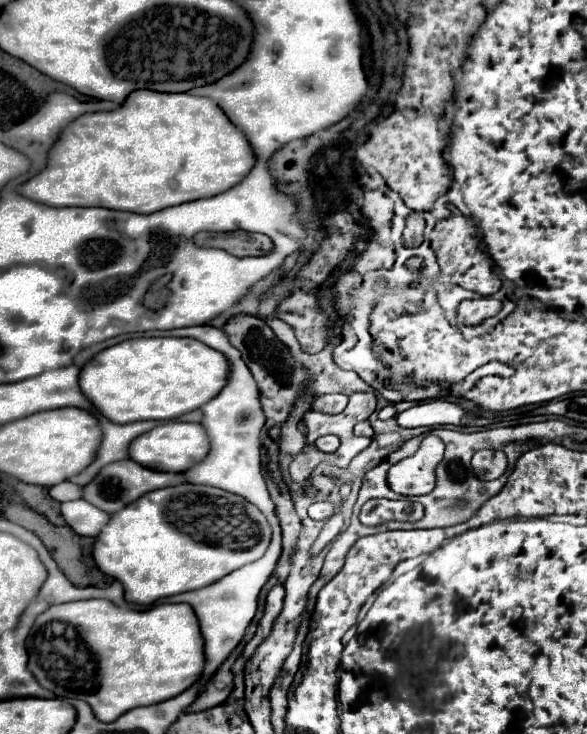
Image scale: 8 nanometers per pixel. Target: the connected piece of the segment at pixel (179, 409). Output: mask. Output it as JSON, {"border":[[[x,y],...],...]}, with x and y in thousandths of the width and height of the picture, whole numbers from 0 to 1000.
{"border":[[[225,460],[167,480],[133,512],[140,537],[194,578],[293,572],[337,559],[385,523],[385,488],[330,460]]]}

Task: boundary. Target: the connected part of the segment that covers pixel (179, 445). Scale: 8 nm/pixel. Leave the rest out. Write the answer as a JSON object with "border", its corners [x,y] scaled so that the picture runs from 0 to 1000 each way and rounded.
{"border":[[[279,575],[242,594],[228,597],[218,621],[221,627],[242,632],[245,638],[256,640],[273,640],[273,643],[317,643],[327,638],[327,632],[337,632],[337,627],[351,624],[351,616],[358,613],[358,605],[351,599],[351,589],[341,578],[317,578],[317,575]]]}

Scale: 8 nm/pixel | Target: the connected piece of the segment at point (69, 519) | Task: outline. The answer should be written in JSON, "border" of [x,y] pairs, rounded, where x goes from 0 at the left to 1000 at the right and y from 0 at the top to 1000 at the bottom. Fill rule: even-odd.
{"border":[[[119,681],[102,689],[112,714],[136,730],[167,730],[187,700],[147,687],[147,681]]]}

